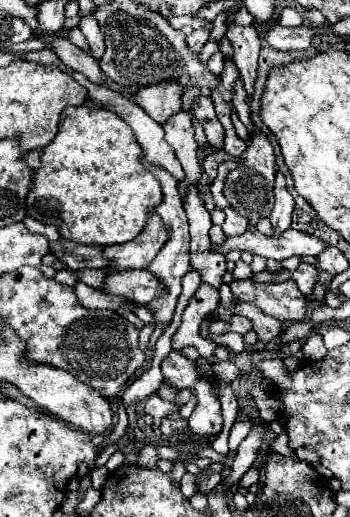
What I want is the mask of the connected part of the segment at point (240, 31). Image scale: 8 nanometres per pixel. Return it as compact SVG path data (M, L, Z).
M230 25L226 31L226 37L230 39L230 43L234 47L234 63L240 71L242 85L246 89L246 99L250 103L250 97L254 93L254 81L258 77L258 53L262 47L258 29L254 25L250 25L250 27Z

